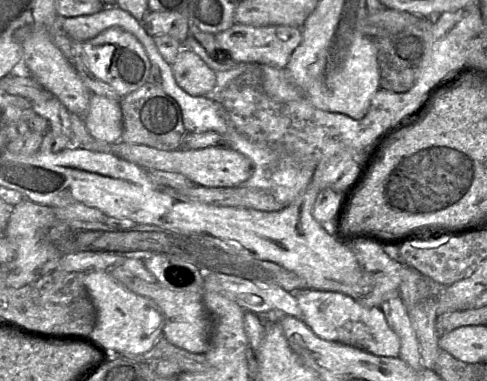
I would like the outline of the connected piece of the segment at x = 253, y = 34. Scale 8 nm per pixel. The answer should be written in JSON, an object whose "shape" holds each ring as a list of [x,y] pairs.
{"shape":[[[234,24],[215,34],[215,46],[226,58],[237,63],[264,64],[284,68],[302,41],[302,28],[288,25]]]}

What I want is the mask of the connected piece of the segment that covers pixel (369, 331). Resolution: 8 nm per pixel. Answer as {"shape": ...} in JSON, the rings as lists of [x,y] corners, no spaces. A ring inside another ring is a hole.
{"shape":[[[302,289],[294,293],[301,309],[301,320],[319,337],[328,341],[340,342],[380,357],[398,357],[401,342],[391,329],[380,307],[367,306],[359,300],[334,291]]]}

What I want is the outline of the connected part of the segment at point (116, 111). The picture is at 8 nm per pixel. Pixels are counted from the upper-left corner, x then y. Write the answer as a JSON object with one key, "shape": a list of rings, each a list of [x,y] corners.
{"shape":[[[92,94],[88,110],[83,119],[90,134],[97,141],[115,143],[121,140],[123,113],[120,101]]]}

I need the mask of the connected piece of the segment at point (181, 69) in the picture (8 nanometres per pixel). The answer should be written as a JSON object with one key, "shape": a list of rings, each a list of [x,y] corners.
{"shape":[[[190,49],[178,54],[171,69],[178,85],[190,95],[203,96],[215,86],[216,73]]]}

